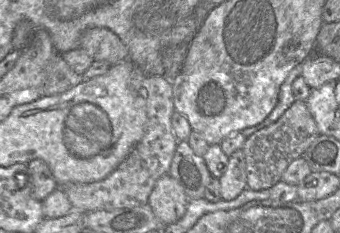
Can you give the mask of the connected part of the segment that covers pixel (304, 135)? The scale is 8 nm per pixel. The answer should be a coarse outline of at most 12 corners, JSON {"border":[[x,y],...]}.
{"border":[[306,101],[246,138],[247,188],[270,189],[319,135]]}

